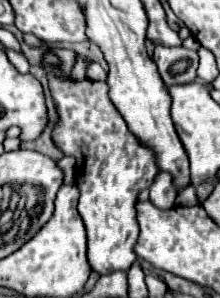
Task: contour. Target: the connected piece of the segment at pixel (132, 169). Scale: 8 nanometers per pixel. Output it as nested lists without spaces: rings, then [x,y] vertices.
[[[52,49],[60,59],[64,69],[64,77],[58,79],[54,75],[48,75],[48,87],[52,93],[52,99],[56,103],[58,111],[58,123],[52,131],[52,141],[54,145],[64,153],[76,157],[76,183],[80,187],[80,201],[78,201],[78,213],[86,225],[88,233],[88,263],[90,269],[104,275],[110,271],[128,271],[130,265],[134,263],[134,243],[138,239],[138,221],[136,221],[136,201],[138,193],[142,189],[148,189],[158,173],[158,165],[154,159],[154,151],[146,147],[144,143],[138,143],[138,137],[126,127],[126,121],[122,115],[118,115],[118,109],[114,103],[110,103],[108,97],[108,87],[102,81],[74,81],[70,77],[70,69],[74,65],[76,53],[68,49]]]

